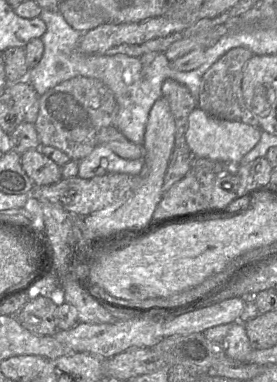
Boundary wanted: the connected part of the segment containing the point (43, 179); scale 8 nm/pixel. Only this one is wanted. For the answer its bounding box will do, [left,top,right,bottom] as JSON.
[21,149,62,186]

